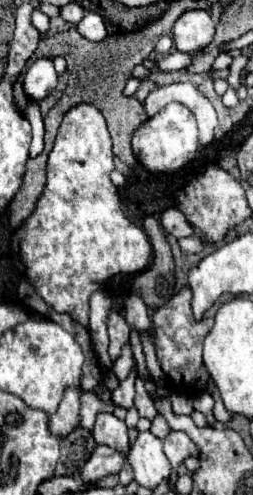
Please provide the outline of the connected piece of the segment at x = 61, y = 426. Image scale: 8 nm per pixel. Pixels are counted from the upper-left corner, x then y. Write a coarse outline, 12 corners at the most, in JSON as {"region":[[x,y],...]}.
{"region":[[67,389],[49,427],[69,435],[79,421],[81,389]]}

